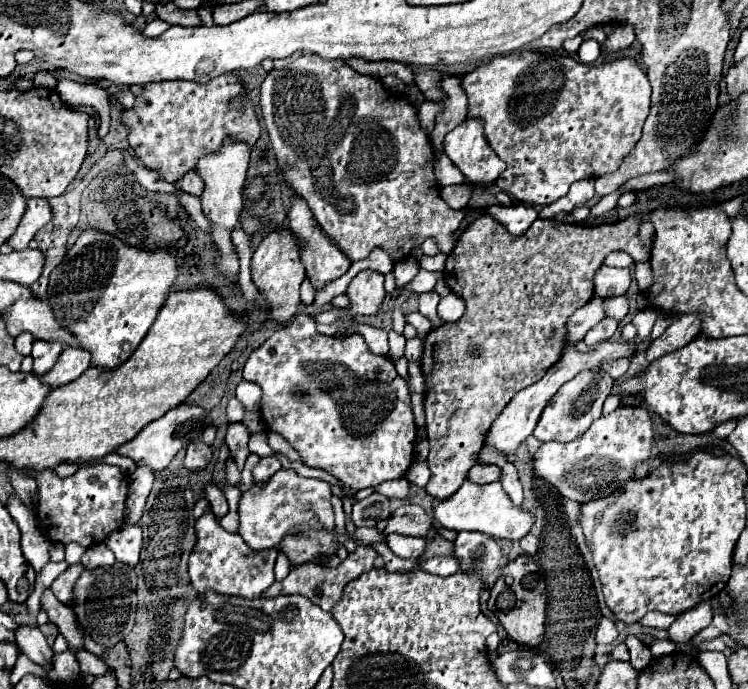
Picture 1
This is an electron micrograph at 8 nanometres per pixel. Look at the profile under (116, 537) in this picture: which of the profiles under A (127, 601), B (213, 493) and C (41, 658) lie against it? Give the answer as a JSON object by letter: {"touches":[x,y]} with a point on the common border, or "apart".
{"A":{"touches":[125,563]},"B":"apart","C":"apart"}

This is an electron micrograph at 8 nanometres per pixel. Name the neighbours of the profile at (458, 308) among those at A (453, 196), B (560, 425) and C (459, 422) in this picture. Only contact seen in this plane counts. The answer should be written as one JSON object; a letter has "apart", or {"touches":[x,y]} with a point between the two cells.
{"A":"apart","B":"apart","C":{"touches":[464,308]}}

